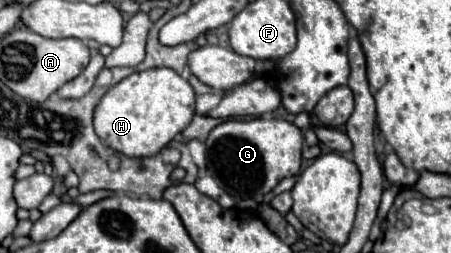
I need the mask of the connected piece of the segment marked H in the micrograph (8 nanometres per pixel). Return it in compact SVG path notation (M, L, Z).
M172 69L136 71L116 83L94 109L94 131L114 151L126 157L158 155L194 117L194 91Z

